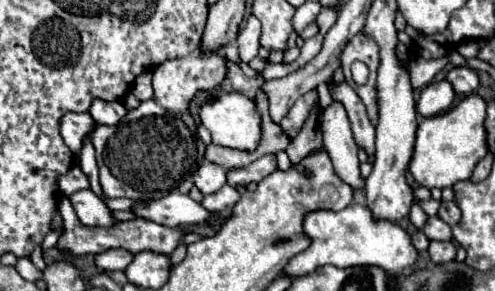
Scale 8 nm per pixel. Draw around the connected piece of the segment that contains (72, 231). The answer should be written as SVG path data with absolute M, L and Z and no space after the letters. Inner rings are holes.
M68 196L60 198L58 212L62 214L62 220L64 220L64 226L62 226L64 234L62 234L60 242L58 242L58 248L70 250L76 256L100 254L100 252L110 250L110 248L126 248L132 254L144 252L144 250L152 250L152 252L160 252L160 254L172 254L172 250L180 244L182 236L188 230L194 230L200 236L212 236L220 228L220 224L224 222L224 214L220 214L220 218L216 222L212 222L212 224L198 224L198 226L186 226L186 228L166 228L166 226L160 226L160 224L144 220L144 218L136 218L136 220L130 220L130 222L118 222L112 228L88 228L88 226L82 226L82 222L78 220L78 216L74 212L74 206L72 206Z

